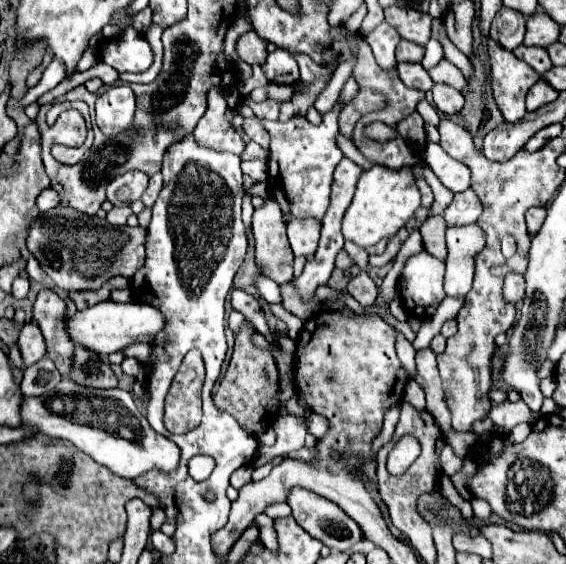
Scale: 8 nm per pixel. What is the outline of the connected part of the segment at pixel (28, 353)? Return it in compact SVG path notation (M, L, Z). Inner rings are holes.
M26 323L20 329L18 347L20 347L20 353L22 353L22 359L24 359L26 367L40 361L46 355L46 343L44 343L40 327L34 325L34 323Z

